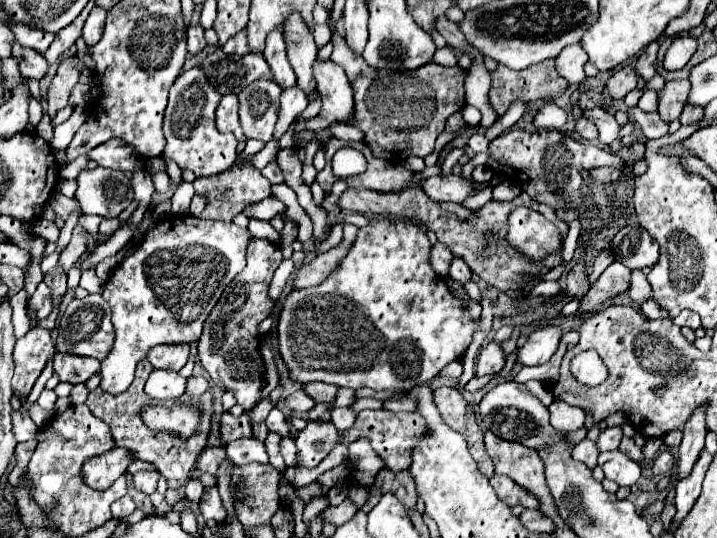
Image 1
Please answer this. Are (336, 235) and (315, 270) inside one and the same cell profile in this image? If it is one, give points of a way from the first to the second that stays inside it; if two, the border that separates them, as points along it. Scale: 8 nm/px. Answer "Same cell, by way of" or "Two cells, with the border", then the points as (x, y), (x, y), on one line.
Two cells, with the border (317, 254), (324, 254), (341, 243), (344, 236), (343, 226), (345, 226), (345, 223)

